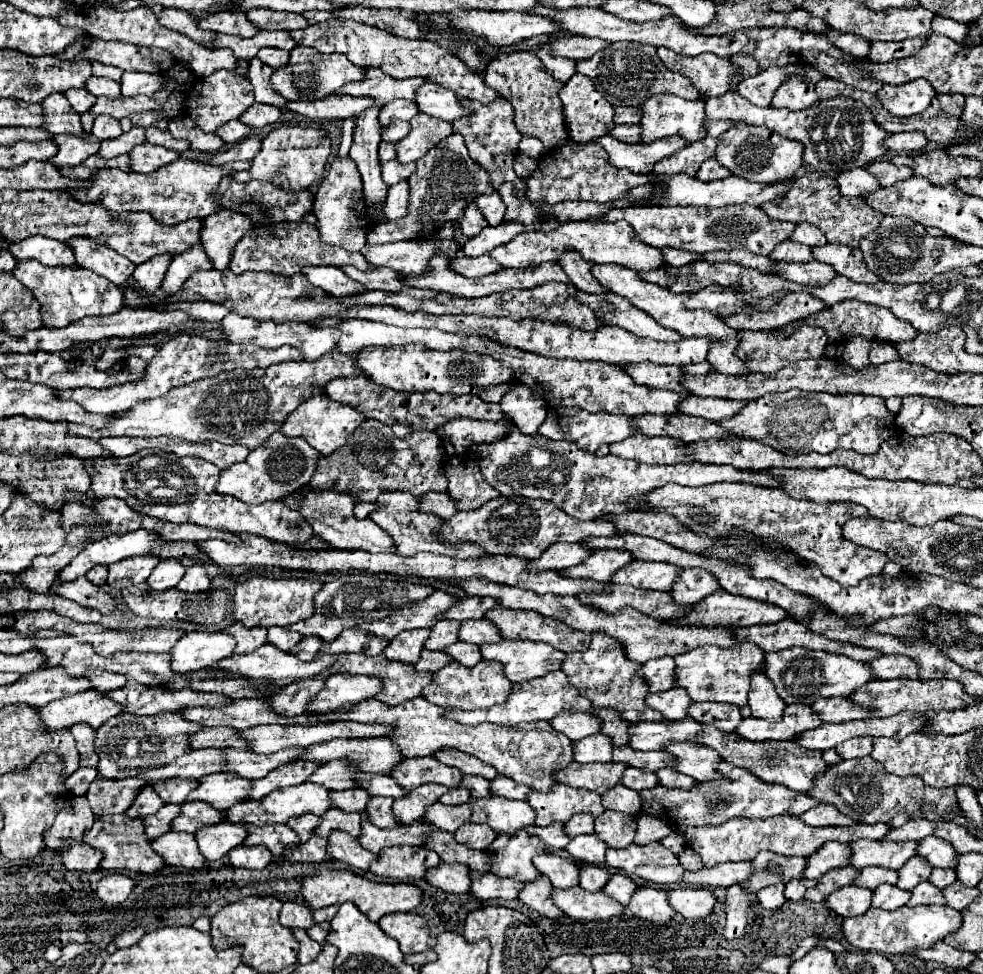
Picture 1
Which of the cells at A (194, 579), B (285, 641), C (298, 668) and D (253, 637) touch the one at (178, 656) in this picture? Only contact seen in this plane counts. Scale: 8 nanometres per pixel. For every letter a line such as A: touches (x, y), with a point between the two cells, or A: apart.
A: apart
B: apart
C: touches (222, 659)
D: touches (232, 636)

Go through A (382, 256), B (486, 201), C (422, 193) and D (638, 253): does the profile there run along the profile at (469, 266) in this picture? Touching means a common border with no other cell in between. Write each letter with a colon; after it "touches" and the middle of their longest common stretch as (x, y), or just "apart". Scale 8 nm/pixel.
A: touches (455, 256)
B: apart
C: apart
D: touches (495, 260)

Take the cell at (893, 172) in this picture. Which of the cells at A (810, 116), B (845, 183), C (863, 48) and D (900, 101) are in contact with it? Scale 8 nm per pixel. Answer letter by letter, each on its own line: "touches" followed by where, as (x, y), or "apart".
A: touches (872, 161)
B: touches (874, 176)
C: apart
D: apart

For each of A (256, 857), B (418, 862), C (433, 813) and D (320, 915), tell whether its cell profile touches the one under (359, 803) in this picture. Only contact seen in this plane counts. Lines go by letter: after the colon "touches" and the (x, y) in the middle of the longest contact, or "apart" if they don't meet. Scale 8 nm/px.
A: apart
B: apart
C: apart
D: apart

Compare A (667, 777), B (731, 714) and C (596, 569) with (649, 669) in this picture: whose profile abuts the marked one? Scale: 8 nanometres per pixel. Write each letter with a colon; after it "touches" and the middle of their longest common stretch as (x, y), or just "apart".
A: apart
B: apart
C: apart

